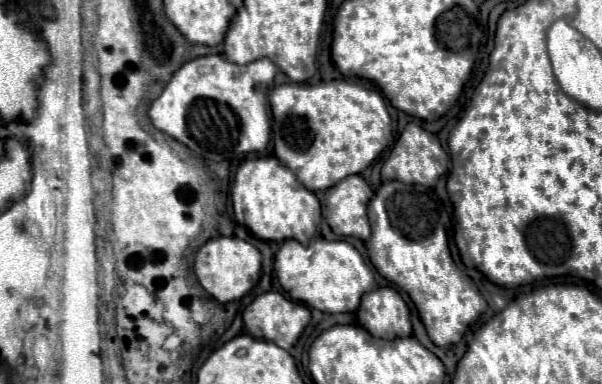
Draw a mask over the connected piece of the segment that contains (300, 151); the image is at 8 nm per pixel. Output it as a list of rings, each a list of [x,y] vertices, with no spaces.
[[[355,79],[320,81],[311,85],[306,82],[285,83],[273,89],[269,95],[269,104],[273,115],[275,155],[309,191],[329,189],[347,175],[361,173],[379,157],[389,141],[394,142],[391,117],[383,95],[375,87]]]

